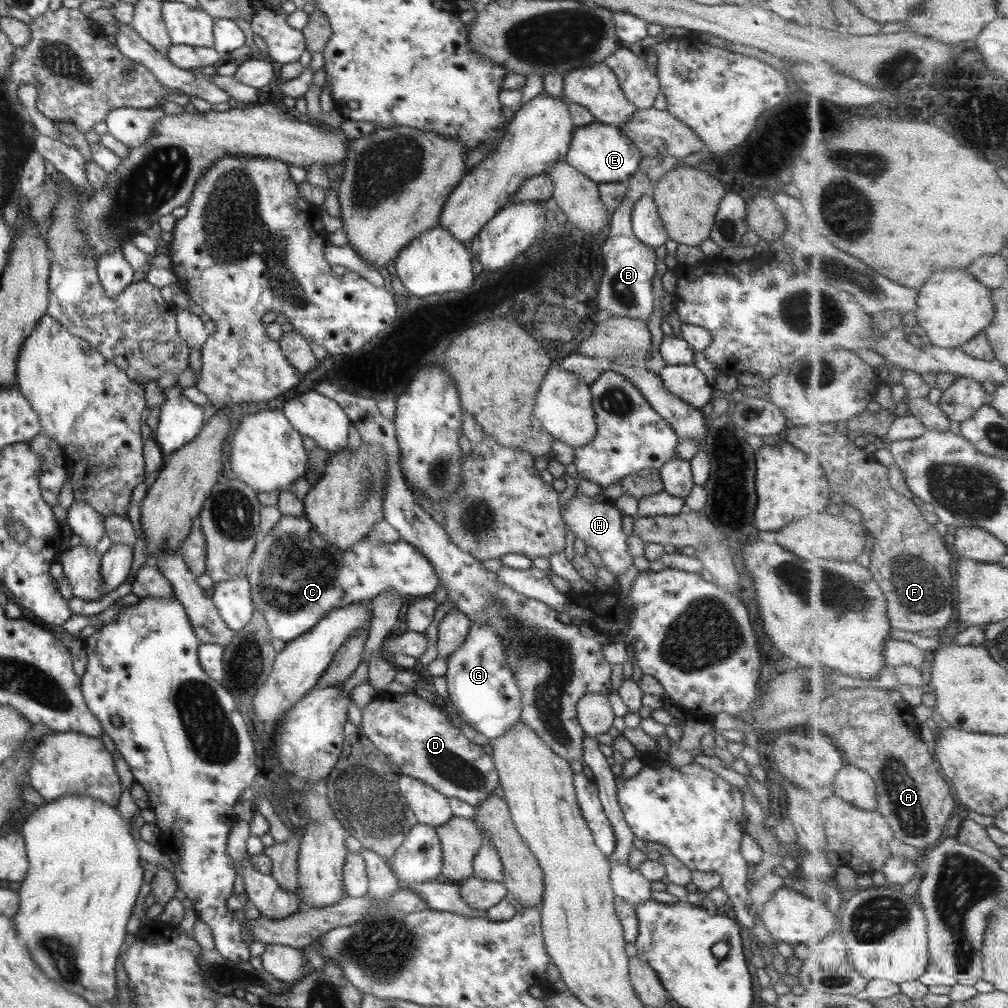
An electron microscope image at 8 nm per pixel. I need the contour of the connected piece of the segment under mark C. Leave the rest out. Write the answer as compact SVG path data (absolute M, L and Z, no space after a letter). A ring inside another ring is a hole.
M304 516L279 517L276 525L263 537L248 560L246 578L250 586L250 597L253 606L265 617L272 638L288 643L300 634L313 628L314 624L327 612L341 608L352 602L369 602L379 591L393 589L401 596L425 596L431 594L438 586L438 577L433 566L411 544L398 540L389 544L371 544L362 538L351 548L339 550L327 544L312 530Z

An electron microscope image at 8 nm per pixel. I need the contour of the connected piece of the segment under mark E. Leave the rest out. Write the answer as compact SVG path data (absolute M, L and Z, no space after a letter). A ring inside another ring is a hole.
M594 120L591 124L574 129L565 162L597 185L601 183L626 183L631 174L636 172L638 162L642 157L619 128Z

